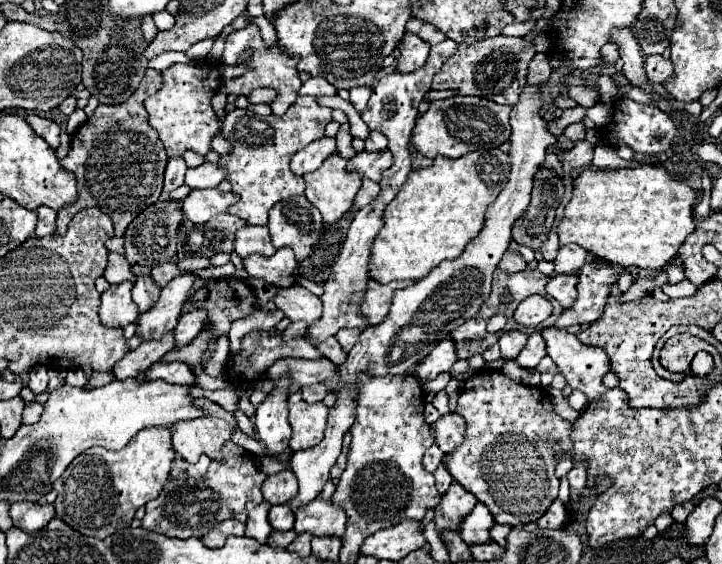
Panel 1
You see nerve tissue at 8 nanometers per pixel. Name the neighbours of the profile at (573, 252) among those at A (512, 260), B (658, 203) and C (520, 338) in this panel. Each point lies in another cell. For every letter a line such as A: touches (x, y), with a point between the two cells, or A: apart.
A: apart
B: touches (578, 246)
C: apart

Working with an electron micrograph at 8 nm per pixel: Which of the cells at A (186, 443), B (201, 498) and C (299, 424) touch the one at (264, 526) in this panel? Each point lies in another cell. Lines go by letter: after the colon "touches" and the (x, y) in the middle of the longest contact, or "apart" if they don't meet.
A: apart
B: touches (246, 507)
C: apart

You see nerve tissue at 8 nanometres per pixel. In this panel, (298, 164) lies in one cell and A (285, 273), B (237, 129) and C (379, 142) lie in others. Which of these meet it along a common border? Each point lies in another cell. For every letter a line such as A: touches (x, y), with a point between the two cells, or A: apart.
A: apart
B: touches (295, 153)
C: apart

